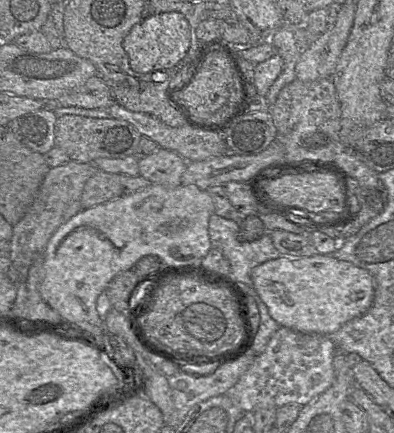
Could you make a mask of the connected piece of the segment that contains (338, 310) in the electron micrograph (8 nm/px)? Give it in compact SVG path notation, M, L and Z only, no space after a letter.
M325 254L280 256L268 260L252 269L251 279L253 288L267 306L270 316L280 326L309 334L331 335L348 321L367 312L375 294L375 282L367 270Z

